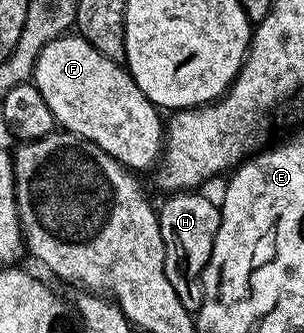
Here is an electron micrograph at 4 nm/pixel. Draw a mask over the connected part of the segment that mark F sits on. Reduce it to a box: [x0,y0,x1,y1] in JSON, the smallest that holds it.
[32,35,166,170]

